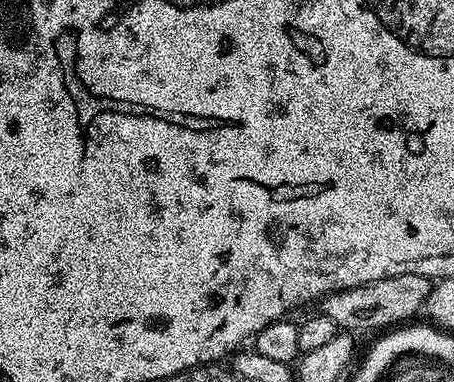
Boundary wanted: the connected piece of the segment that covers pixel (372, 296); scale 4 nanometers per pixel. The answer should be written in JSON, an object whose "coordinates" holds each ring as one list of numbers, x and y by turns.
{"coordinates":[[400,273,399,276,385,277,383,280,372,282,369,285,338,290,326,295,320,299,317,308,320,313,330,316,338,329,342,331,377,330,373,332,381,332,414,319,411,317,424,309,432,283,432,279,419,276,418,273]]}

